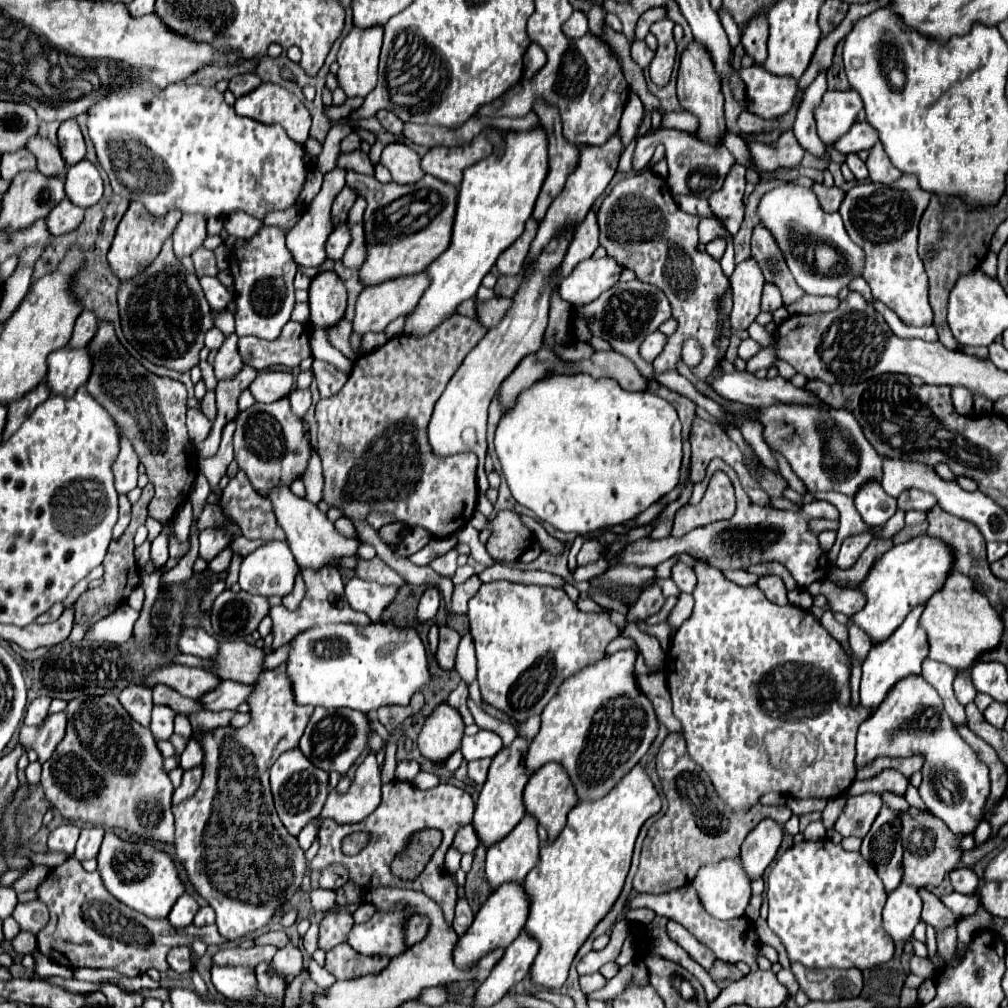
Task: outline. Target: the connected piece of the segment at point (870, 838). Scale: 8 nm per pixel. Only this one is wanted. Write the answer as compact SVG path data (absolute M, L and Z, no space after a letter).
M882 806L870 832L862 840L860 854L882 878L890 894L902 880L902 844L900 844L898 812Z

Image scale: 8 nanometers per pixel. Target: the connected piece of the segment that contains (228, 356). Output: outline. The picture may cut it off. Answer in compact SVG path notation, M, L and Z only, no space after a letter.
M230 334L226 336L220 350L216 352L214 372L216 372L216 378L222 380L222 378L230 378L230 374L236 374L236 370L240 368L242 368L242 358L238 352L238 336Z

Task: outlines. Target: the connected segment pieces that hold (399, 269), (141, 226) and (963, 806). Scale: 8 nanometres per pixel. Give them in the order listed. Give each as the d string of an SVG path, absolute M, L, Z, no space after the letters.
M348 172L346 184L366 198L364 236L366 260L358 270L362 286L374 286L398 276L422 272L450 244L450 222L454 222L454 194L458 190L434 176L424 176L420 182L400 186L396 182L382 184L374 176Z
M130 202L128 212L124 214L122 222L118 224L112 248L108 250L108 264L110 264L112 272L122 282L126 282L126 280L132 280L134 276L138 276L142 270L146 270L146 266L150 266L150 262L158 256L164 240L168 236L172 236L180 218L182 218L182 212L178 212L178 210L174 210L172 214L166 214L162 218L154 218L152 214L148 214L148 210L140 202Z
M922 676L902 678L878 706L878 710L866 718L858 728L856 742L856 768L864 768L878 756L912 756L924 754L920 796L924 804L942 818L950 830L970 834L982 820L982 806L990 792L988 770L978 762L976 754L956 734L950 716L944 712L942 698Z

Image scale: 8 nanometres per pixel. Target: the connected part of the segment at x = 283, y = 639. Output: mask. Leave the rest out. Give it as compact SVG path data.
M322 566L318 570L312 570L312 568L304 568L302 570L302 578L306 582L306 596L302 600L302 604L298 606L298 610L290 612L288 608L284 606L272 606L270 608L270 618L274 622L274 628L272 628L272 636L274 636L274 642L272 642L272 648L280 648L282 644L290 642L296 634L312 628L312 626L320 626L320 624L330 624L330 622L352 622L352 624L368 624L370 618L364 614L364 612L356 612L350 608L346 596L344 596L344 582L340 578L340 572L338 568L334 566Z

